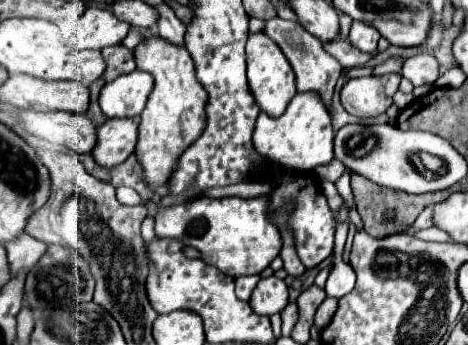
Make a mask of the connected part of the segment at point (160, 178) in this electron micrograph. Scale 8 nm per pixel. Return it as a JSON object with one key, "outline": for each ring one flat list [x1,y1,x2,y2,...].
{"outline":[[147,38,141,46,135,48,135,62,139,70,145,70,155,78,155,88,141,114,135,156,137,164,141,166,141,180,147,186,165,186,175,172,179,156,187,150,187,146,191,146,191,142,201,136,207,124,205,106,209,96,207,90,199,84,193,58,185,48,173,46,161,38]]}

